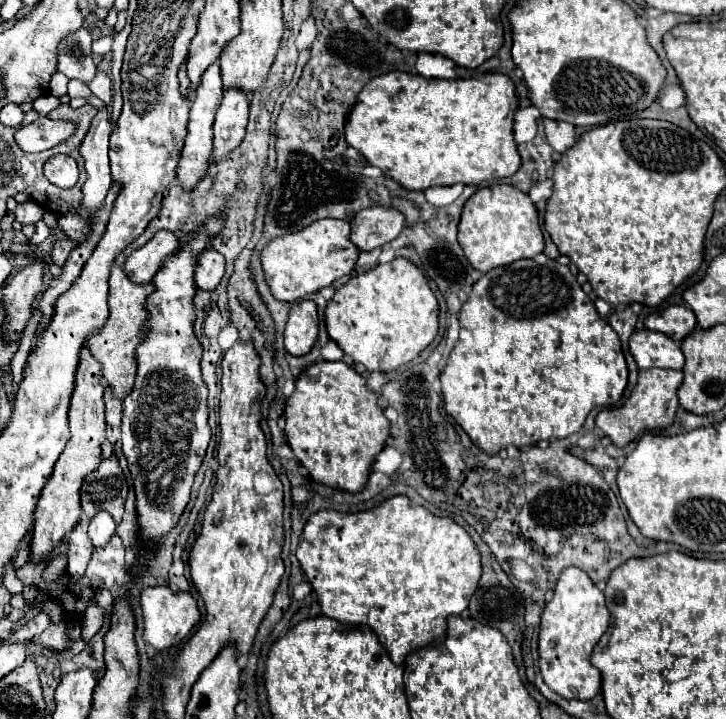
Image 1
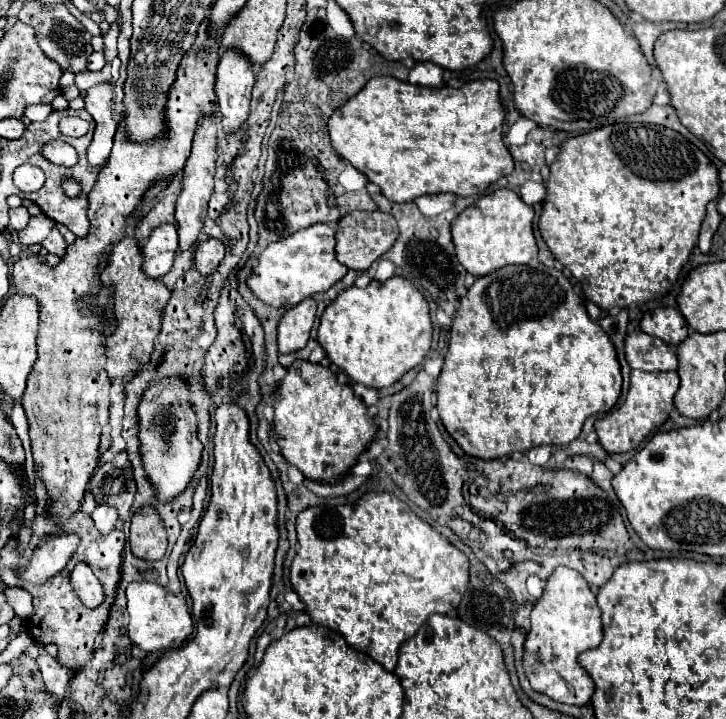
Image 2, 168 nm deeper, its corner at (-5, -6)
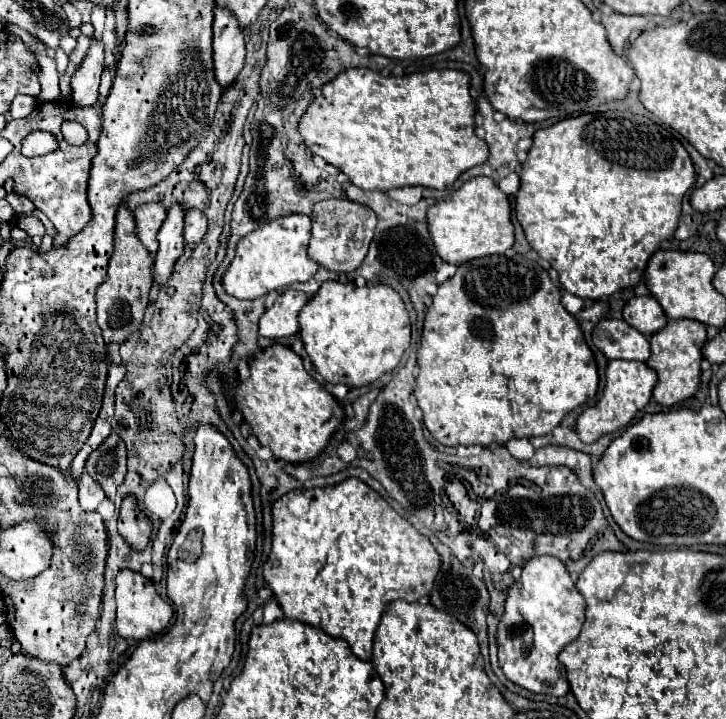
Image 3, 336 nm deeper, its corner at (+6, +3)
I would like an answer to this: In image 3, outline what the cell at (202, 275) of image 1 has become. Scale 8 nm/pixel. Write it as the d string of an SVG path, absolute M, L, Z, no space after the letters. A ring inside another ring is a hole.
M188 209L184 217L184 241L188 245L196 245L204 239L206 231L206 215L202 211Z

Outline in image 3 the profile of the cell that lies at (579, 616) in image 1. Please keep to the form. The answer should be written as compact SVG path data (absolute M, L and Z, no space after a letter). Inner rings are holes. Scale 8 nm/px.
M532 557L526 561L522 577L508 589L504 615L498 625L498 663L504 675L532 691L564 697L570 687L560 663L560 651L572 643L584 623L584 597L576 591L566 565L556 557Z

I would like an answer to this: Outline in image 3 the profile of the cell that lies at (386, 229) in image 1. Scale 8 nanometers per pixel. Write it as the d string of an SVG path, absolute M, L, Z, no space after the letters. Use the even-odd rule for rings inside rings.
M350 199L320 201L312 211L312 239L308 245L308 255L330 271L350 273L364 261L368 245L374 237L374 229L376 213L370 207L354 203Z

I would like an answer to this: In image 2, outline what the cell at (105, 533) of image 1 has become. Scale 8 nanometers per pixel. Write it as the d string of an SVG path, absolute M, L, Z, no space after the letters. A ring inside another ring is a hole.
M97 504L97 508L93 510L93 522L99 528L99 532L111 532L115 528L115 520L117 512L107 504Z

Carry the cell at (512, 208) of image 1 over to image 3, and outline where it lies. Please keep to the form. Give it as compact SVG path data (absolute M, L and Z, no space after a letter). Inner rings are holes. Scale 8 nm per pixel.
M474 177L428 209L428 229L440 257L446 263L462 265L476 257L500 255L514 245L514 225L510 213L508 195L502 193L490 177Z

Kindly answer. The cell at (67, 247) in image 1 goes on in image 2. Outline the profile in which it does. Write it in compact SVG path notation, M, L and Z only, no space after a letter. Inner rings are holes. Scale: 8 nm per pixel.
M51 230L51 234L41 242L41 246L47 250L47 252L53 252L57 256L63 256L65 254L65 248L67 248L67 242L63 240L63 236L57 232L57 230Z

